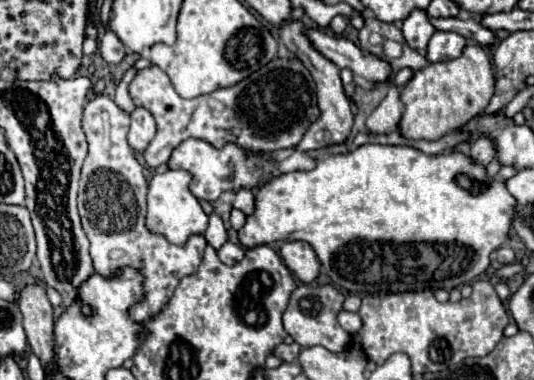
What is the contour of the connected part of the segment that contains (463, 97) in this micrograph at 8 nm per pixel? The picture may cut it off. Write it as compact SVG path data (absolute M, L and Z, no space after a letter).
M468 44L458 58L424 66L402 88L400 98L406 106L400 120L402 136L412 140L438 140L450 134L450 130L466 124L472 116L484 112L492 94L494 72L490 58L486 56L484 48Z

